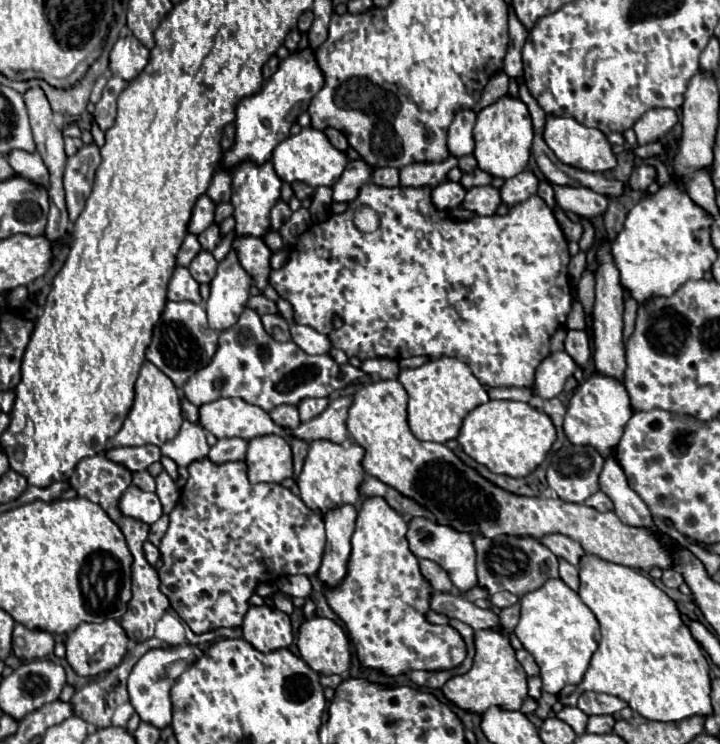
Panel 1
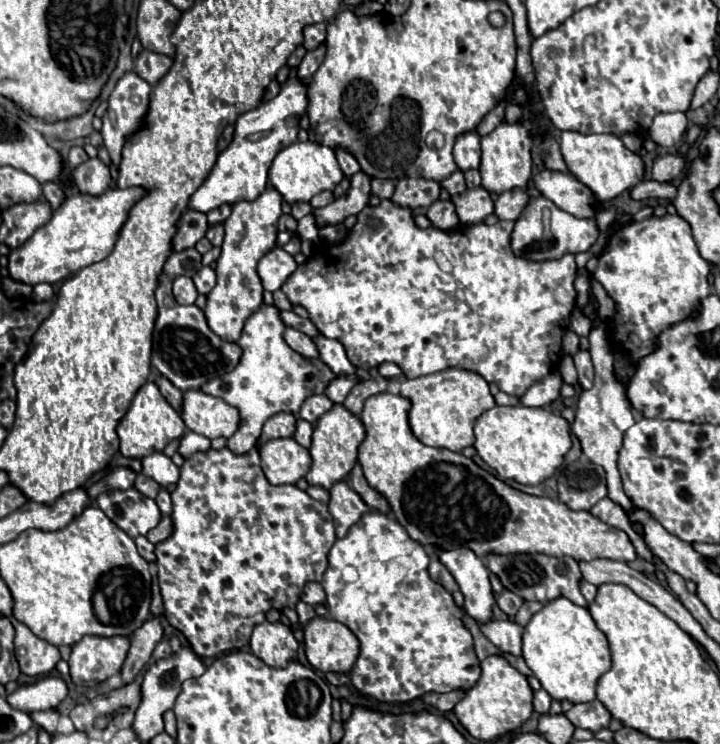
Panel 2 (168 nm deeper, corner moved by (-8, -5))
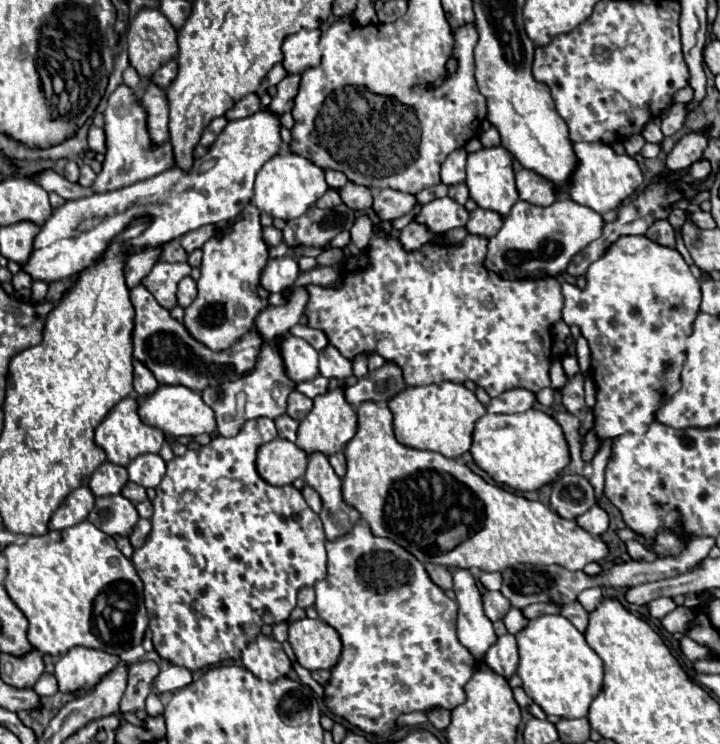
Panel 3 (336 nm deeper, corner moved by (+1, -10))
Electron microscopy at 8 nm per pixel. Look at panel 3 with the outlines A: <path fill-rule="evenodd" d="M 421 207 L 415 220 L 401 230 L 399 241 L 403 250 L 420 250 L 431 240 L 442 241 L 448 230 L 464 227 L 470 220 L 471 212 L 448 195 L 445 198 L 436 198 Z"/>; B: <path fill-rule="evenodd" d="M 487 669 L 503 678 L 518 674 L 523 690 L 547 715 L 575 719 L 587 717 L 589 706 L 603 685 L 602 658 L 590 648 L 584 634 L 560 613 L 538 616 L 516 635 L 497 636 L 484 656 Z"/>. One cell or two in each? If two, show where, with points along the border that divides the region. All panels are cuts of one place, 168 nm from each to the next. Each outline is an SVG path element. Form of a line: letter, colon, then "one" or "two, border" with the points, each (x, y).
A: two, border (414, 220), (419, 221), (432, 232), (443, 235)
B: two, border (515, 635), (516, 647), (519, 653), (516, 667), (517, 673)

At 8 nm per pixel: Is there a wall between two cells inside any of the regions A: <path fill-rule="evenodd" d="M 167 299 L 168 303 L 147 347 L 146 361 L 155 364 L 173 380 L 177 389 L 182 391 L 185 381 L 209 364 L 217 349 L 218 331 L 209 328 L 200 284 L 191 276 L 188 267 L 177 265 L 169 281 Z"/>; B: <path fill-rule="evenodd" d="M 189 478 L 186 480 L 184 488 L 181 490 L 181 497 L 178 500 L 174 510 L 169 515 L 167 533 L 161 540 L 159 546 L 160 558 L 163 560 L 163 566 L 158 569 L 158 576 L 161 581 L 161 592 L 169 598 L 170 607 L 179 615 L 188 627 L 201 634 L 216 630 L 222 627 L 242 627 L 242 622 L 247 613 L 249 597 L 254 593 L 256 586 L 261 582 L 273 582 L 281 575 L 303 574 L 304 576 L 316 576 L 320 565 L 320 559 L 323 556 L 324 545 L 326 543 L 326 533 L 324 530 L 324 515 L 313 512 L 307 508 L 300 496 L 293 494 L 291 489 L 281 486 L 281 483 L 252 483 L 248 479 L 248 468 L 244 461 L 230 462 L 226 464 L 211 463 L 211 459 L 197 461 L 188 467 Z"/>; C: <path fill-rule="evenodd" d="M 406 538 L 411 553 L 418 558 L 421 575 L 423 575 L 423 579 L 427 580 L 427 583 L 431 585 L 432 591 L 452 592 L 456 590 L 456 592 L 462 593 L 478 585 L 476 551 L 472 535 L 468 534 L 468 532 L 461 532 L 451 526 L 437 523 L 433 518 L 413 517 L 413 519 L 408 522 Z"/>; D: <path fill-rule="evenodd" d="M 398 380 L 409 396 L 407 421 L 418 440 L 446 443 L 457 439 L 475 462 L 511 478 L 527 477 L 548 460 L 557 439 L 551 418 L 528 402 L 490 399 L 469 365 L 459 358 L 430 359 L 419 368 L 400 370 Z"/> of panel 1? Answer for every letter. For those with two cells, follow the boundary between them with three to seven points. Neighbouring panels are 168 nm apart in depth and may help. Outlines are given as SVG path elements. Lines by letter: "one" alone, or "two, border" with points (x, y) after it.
A: two, border (168, 301), (187, 300), (202, 304)
B: one
C: two, border (418, 559), (426, 558), (434, 561), (446, 573), (455, 589)
D: two, border (489, 398), (485, 403), (480, 403), (464, 416), (456, 438)

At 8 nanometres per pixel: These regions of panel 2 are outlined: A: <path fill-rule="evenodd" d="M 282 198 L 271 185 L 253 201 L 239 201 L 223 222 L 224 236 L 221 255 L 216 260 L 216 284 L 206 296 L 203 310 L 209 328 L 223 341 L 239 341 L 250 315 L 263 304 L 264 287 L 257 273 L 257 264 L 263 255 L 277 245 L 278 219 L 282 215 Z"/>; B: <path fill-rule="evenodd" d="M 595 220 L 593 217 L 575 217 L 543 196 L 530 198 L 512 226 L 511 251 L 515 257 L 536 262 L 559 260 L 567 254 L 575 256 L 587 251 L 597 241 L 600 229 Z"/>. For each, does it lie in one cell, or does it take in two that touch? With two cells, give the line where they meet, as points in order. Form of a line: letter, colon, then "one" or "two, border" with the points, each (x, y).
A: one
B: one

